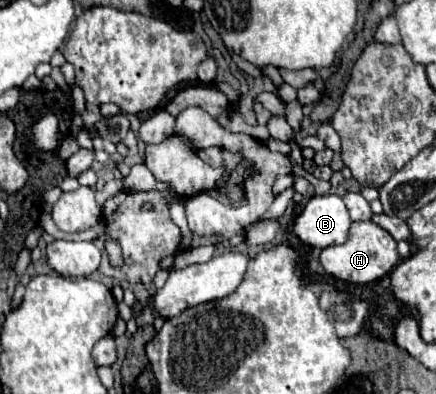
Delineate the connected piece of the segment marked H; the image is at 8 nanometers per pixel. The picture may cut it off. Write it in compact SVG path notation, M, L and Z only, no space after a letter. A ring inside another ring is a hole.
M361 221L361 223L351 223L347 241L343 245L323 249L319 255L319 263L329 275L333 275L341 281L367 285L371 281L381 279L383 275L387 275L399 263L399 255L395 249L395 239L391 239L391 235L387 235L387 231L383 231L377 223Z

